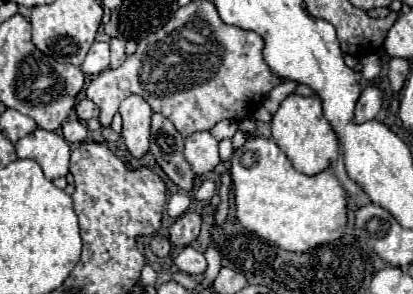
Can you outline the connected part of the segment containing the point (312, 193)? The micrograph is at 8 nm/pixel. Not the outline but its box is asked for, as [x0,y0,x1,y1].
[232,138,348,252]

